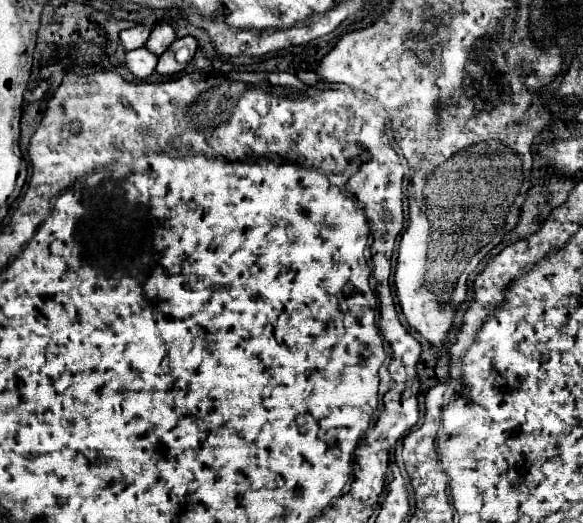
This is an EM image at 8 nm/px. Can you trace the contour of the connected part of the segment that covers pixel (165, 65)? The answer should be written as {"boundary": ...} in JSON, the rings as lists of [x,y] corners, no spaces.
{"boundary":[[[182,37],[182,39],[176,39],[176,41],[174,41],[174,43],[158,57],[156,73],[166,75],[166,77],[180,73],[180,71],[184,69],[184,65],[178,63],[178,61],[174,59],[174,55],[176,55],[178,49],[182,49],[182,47],[188,47],[188,49],[190,49],[190,47],[194,47],[194,45],[196,45],[196,39],[194,39],[194,37]]]}

